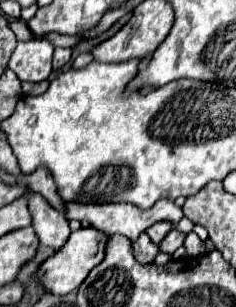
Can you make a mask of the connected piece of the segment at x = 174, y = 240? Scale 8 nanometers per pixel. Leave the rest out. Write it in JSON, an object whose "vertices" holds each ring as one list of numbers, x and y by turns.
{"vertices":[[175,227,167,233,167,237,159,243,159,249,163,251,163,253,173,253,177,247,181,247,183,245,183,241,185,241,185,233,181,233,181,231,177,231]]}

